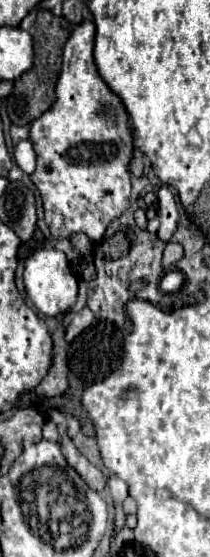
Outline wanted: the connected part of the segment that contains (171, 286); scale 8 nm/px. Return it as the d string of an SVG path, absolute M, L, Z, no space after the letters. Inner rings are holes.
M167 272L163 278L161 278L161 290L163 292L175 292L179 290L183 284L183 274L181 272Z

